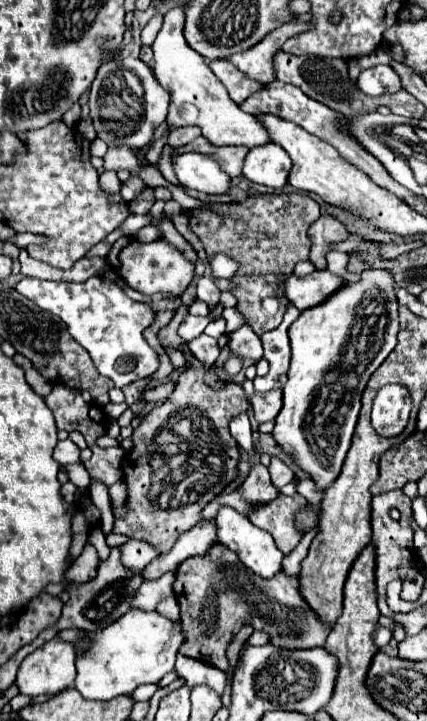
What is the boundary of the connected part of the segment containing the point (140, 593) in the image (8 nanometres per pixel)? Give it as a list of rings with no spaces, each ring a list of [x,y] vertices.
[[[166,572],[162,577],[156,580],[150,580],[148,583],[142,583],[140,589],[134,593],[132,599],[132,609],[140,611],[152,611],[156,607],[156,601],[174,596],[173,582],[175,581],[175,572]]]

